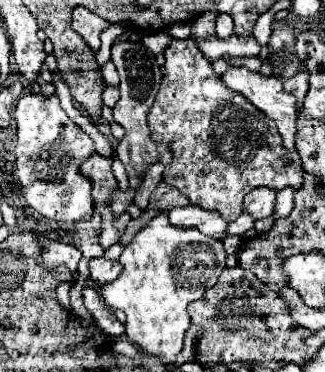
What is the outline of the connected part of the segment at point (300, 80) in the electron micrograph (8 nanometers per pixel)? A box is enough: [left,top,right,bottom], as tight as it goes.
[283,65,309,113]

